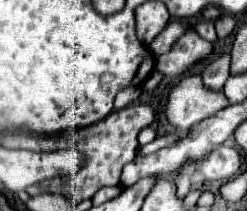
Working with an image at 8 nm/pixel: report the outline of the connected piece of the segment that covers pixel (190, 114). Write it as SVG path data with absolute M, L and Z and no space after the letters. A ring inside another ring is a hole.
M190 75L172 89L166 117L174 127L188 131L200 123L200 119L206 119L224 107L228 107L228 97L222 91L210 91L204 87L202 77Z

